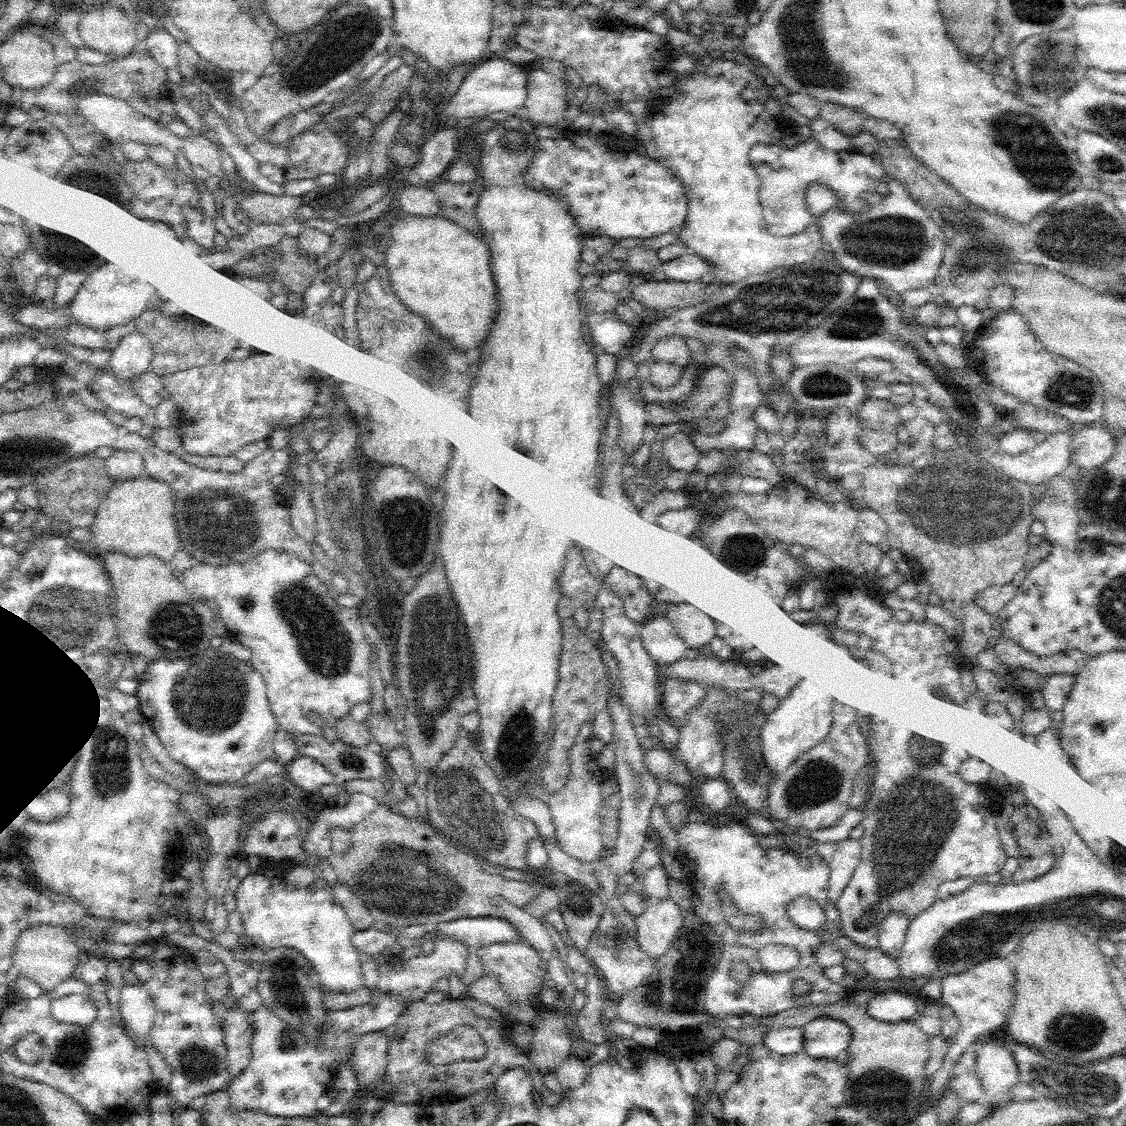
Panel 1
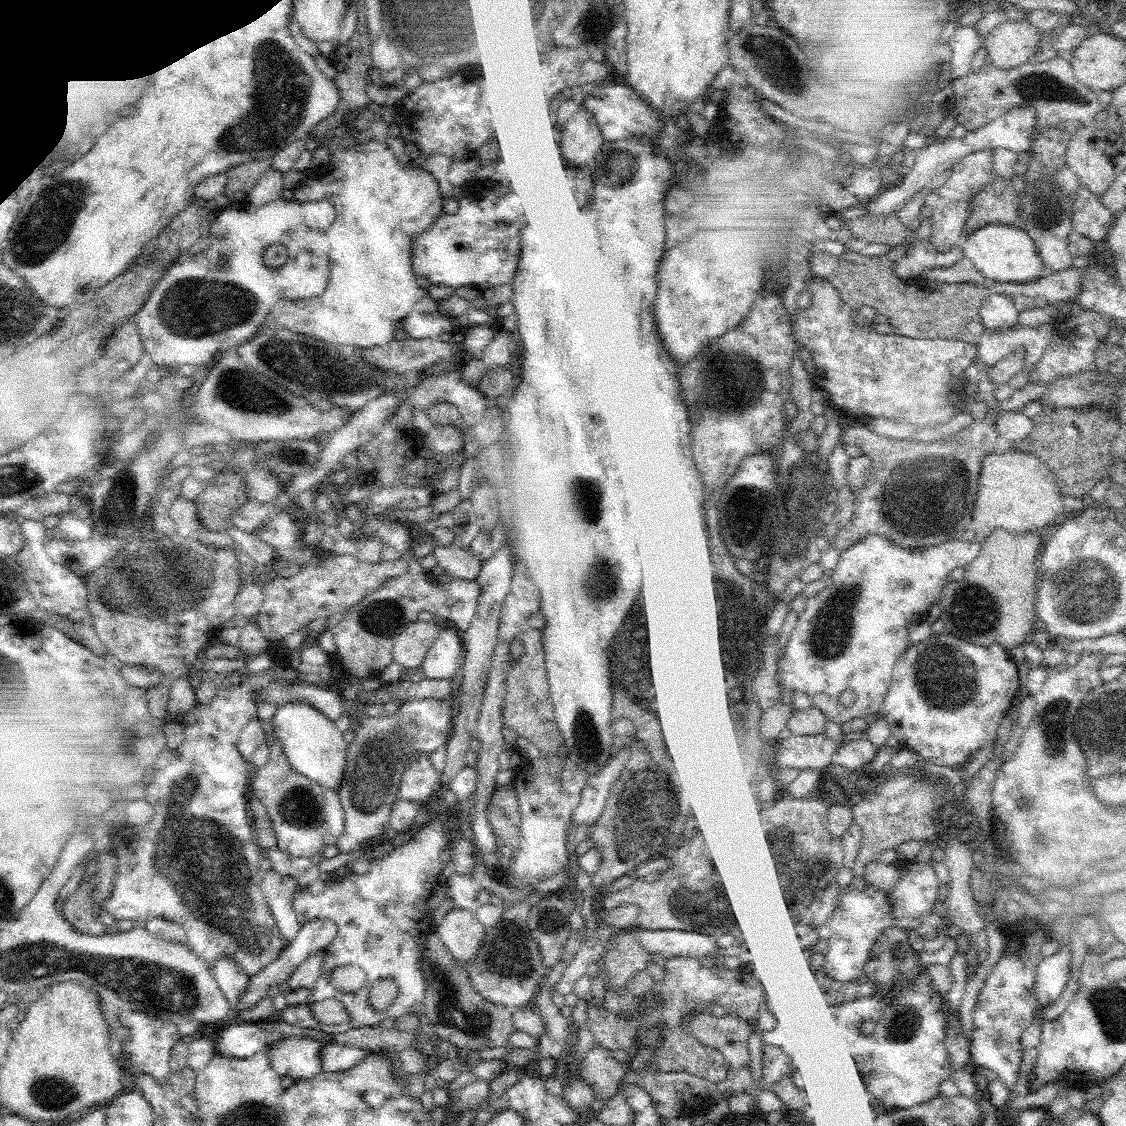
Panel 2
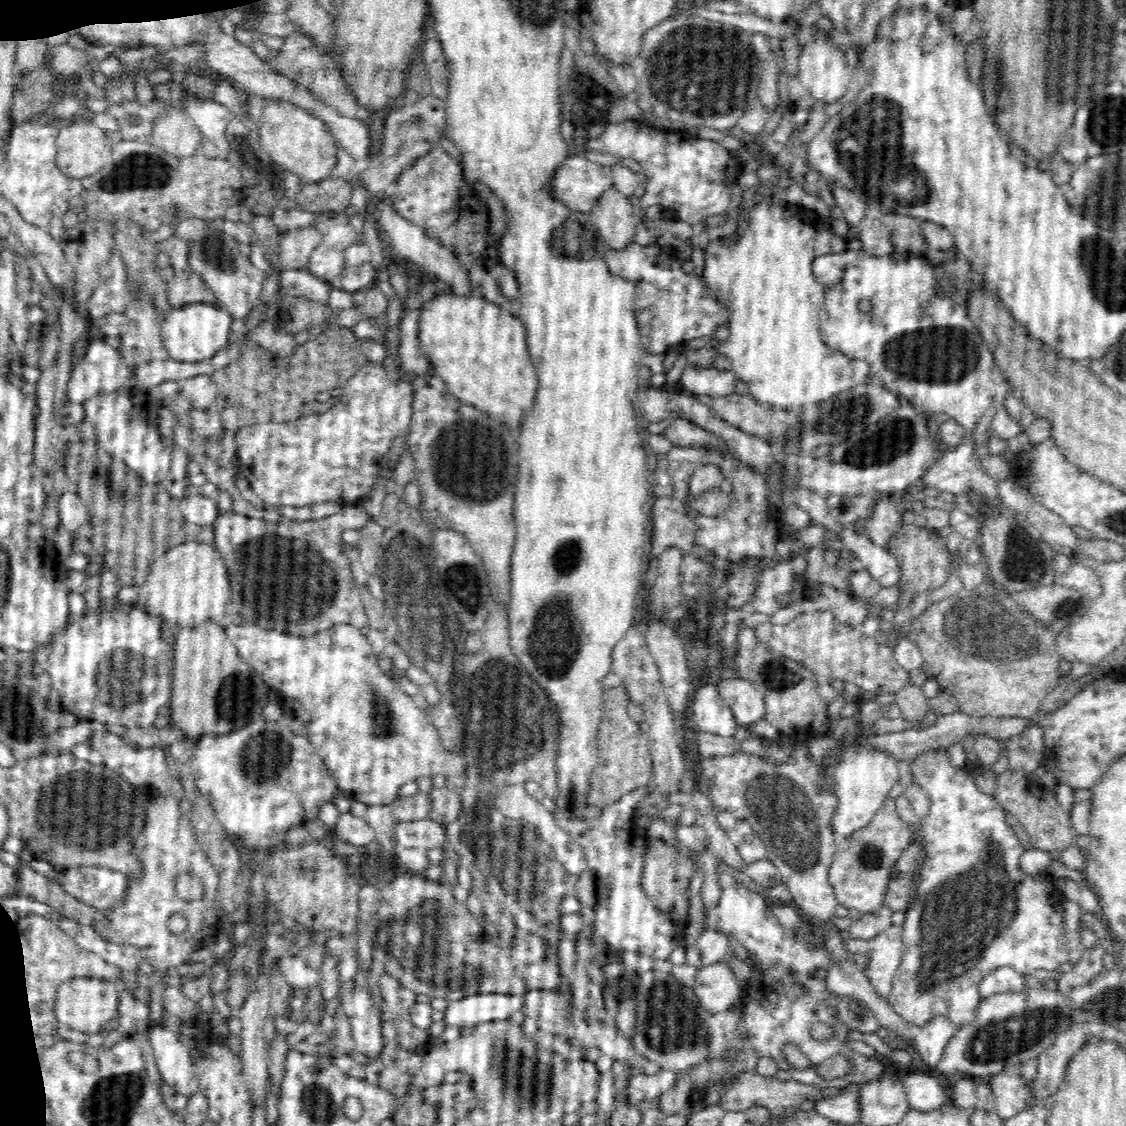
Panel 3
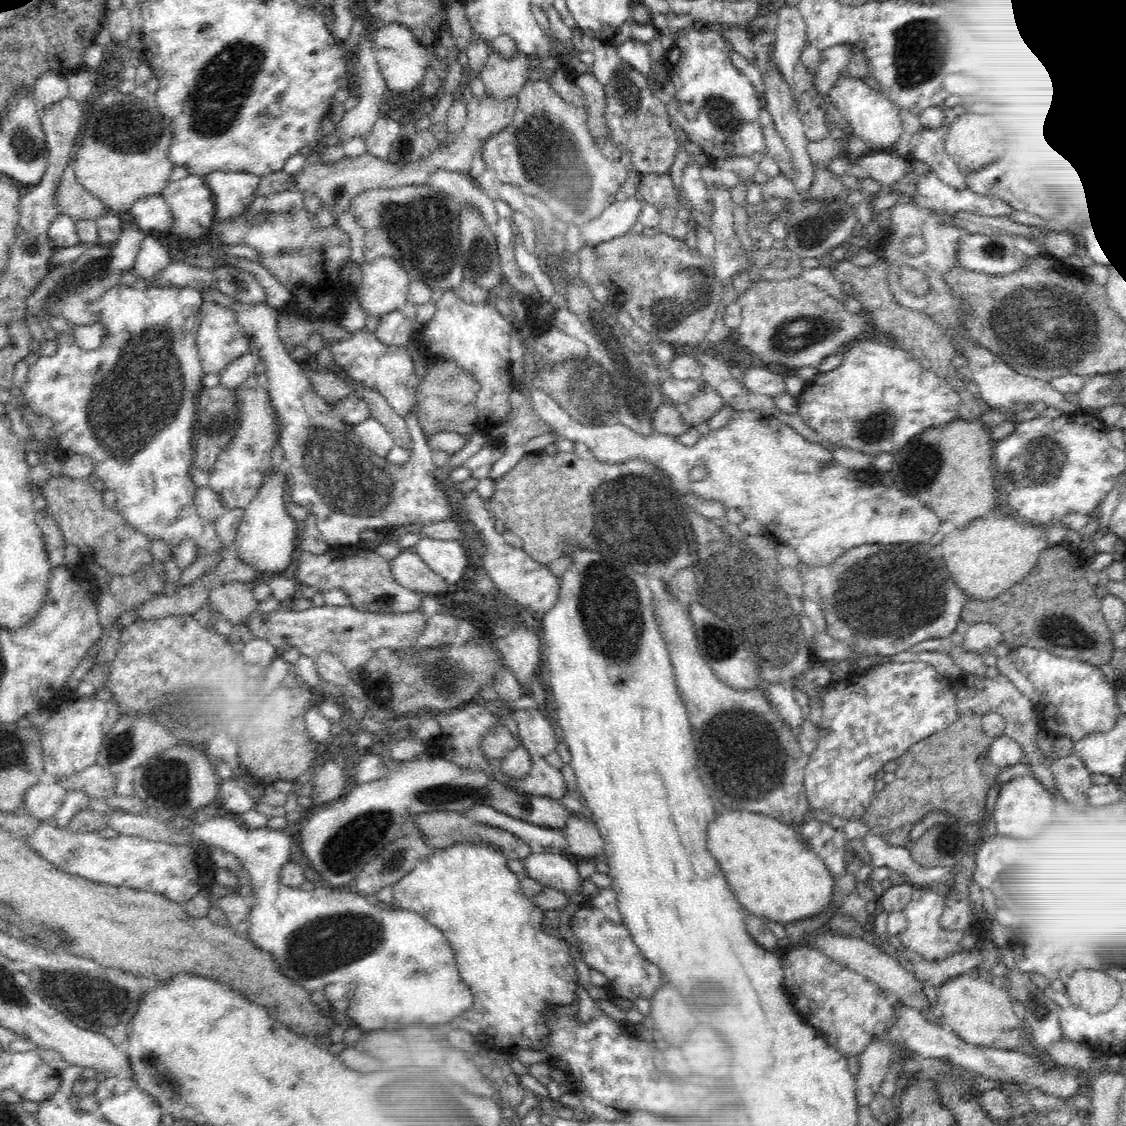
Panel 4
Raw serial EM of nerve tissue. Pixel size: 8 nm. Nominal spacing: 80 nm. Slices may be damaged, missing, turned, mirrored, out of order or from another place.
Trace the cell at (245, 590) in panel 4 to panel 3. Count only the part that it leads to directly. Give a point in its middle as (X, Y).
(915, 707)

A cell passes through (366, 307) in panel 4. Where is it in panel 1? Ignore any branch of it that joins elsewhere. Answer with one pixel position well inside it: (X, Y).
(657, 929)

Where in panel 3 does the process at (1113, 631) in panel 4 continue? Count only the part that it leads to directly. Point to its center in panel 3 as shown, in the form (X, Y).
(72, 513)

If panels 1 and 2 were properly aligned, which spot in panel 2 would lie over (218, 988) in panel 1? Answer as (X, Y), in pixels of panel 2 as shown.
(969, 967)

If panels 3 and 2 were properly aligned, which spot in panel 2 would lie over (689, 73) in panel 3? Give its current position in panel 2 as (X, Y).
(448, 16)

